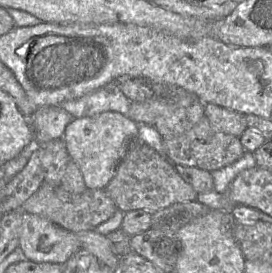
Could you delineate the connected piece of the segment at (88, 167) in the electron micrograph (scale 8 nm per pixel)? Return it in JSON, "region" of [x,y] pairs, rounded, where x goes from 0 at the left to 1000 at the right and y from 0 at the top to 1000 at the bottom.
{"region":[[[386,407],[338,429],[268,432],[246,458],[232,516],[261,586],[290,612],[327,692],[386,692],[478,524],[507,498],[507,454],[434,410]]]}

